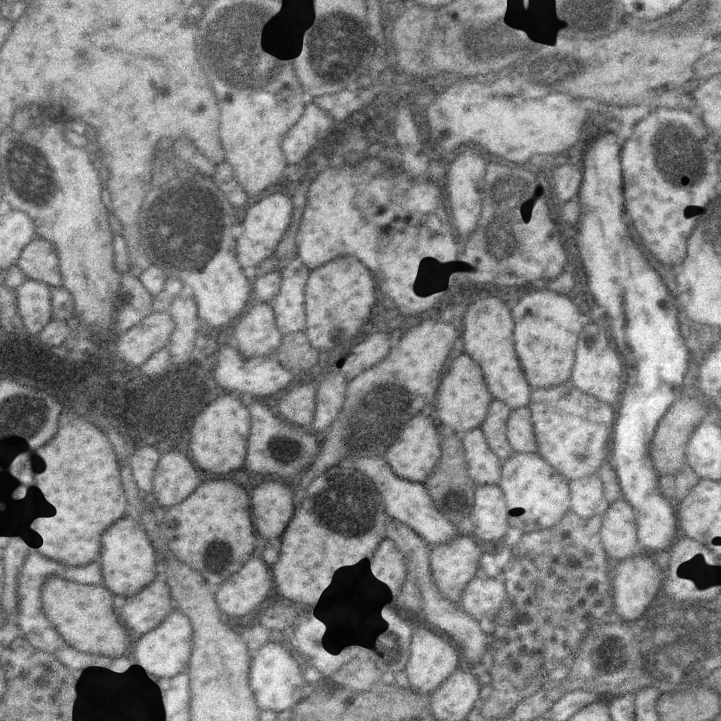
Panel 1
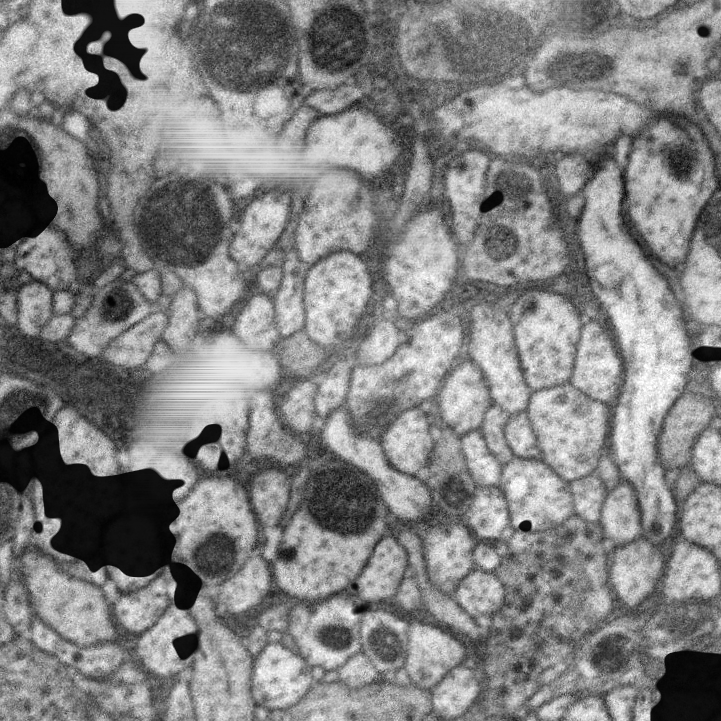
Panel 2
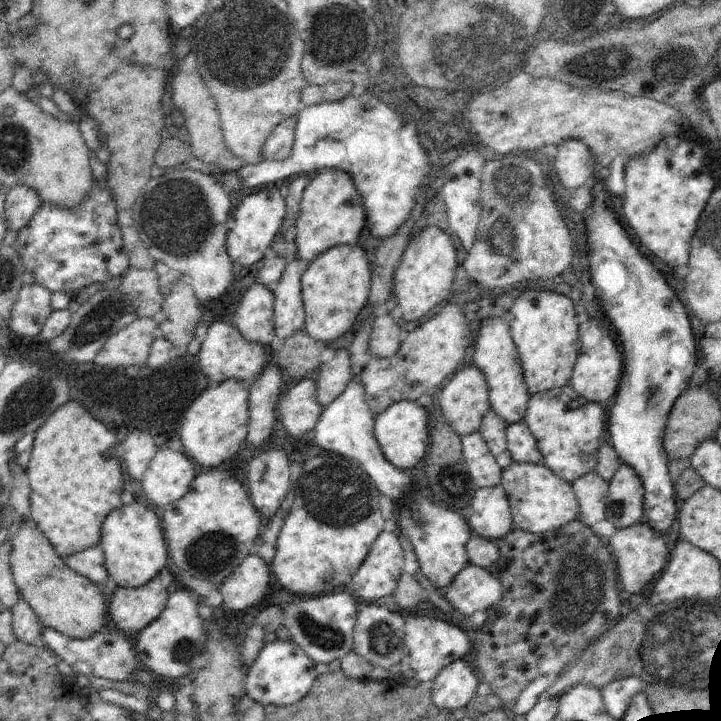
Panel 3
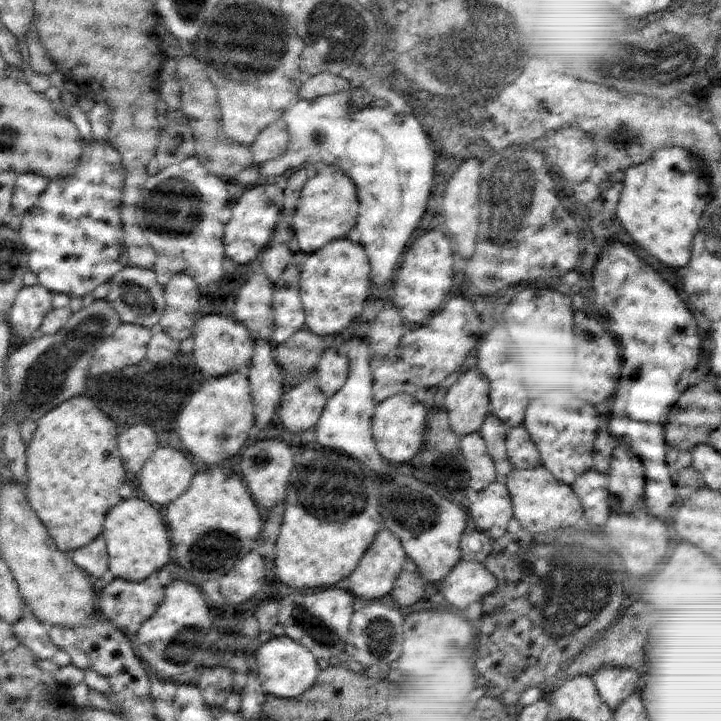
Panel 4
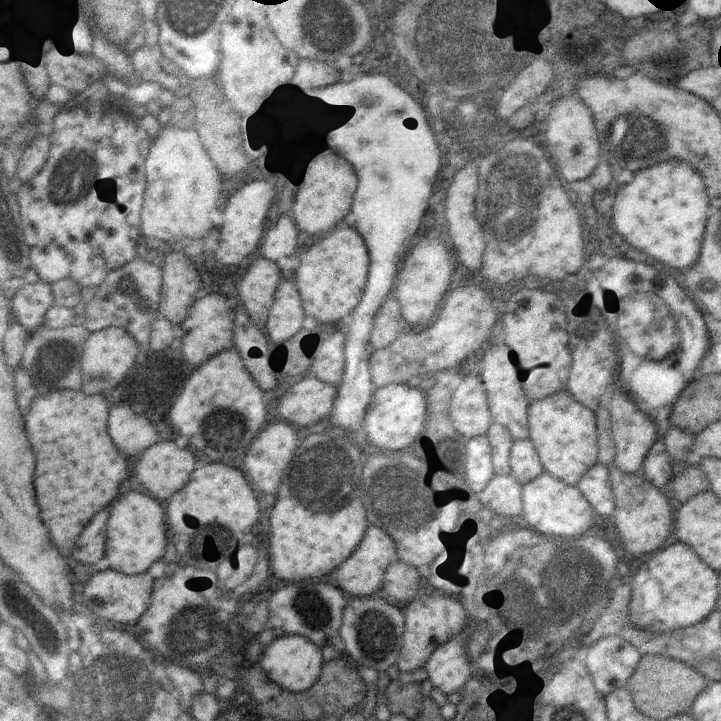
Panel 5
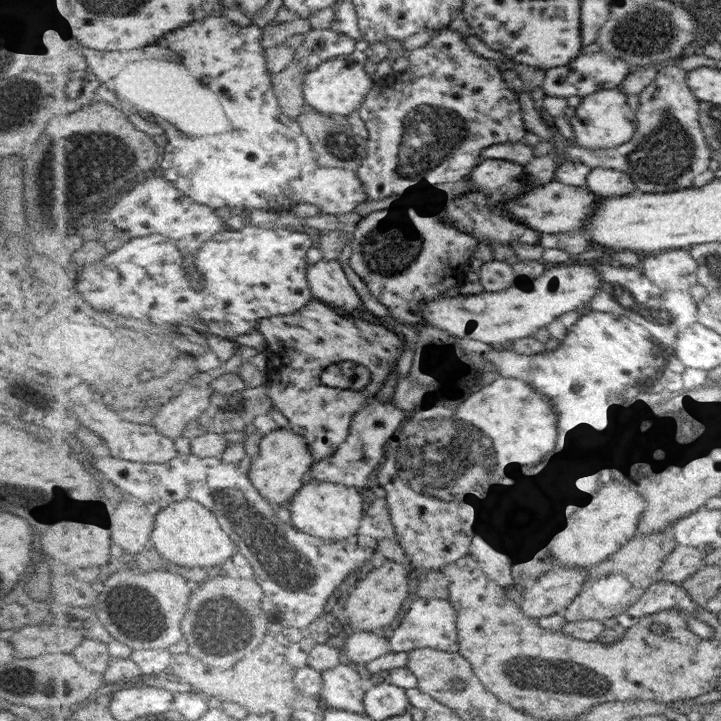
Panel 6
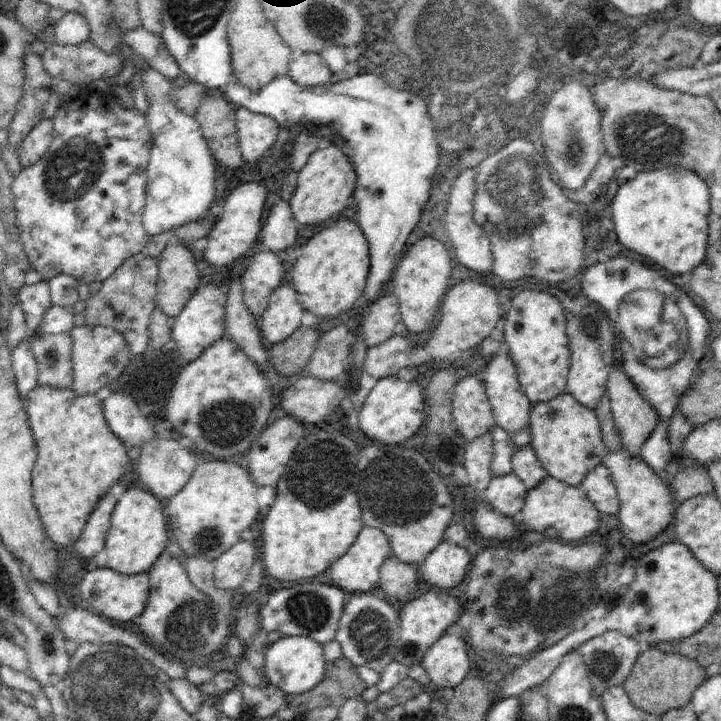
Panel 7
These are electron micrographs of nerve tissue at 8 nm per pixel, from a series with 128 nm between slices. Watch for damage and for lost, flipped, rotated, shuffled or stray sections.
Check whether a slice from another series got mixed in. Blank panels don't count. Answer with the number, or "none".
6

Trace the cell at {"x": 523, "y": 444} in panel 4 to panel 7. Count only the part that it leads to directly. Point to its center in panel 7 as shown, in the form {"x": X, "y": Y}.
{"x": 526, "y": 464}

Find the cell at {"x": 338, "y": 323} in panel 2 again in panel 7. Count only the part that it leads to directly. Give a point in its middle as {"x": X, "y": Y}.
{"x": 331, "y": 274}

